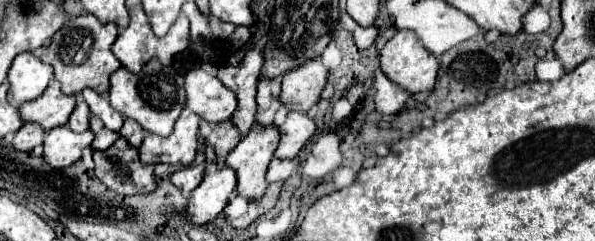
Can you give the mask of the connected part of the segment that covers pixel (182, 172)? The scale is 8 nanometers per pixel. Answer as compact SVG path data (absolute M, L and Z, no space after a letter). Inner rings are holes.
M188 165L178 169L172 175L172 183L182 189L184 193L192 193L194 187L198 187L198 183L202 183L202 175L204 175L204 165Z

